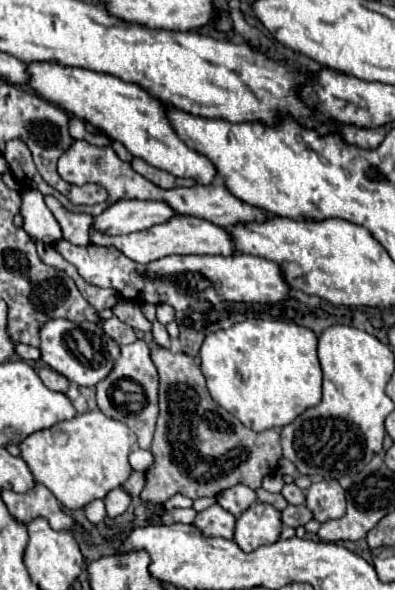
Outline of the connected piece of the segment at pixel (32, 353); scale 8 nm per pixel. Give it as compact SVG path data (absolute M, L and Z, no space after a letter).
M16 343L16 355L20 355L24 361L40 361L42 353L36 349L36 347L30 347L30 345L22 345L22 343Z

